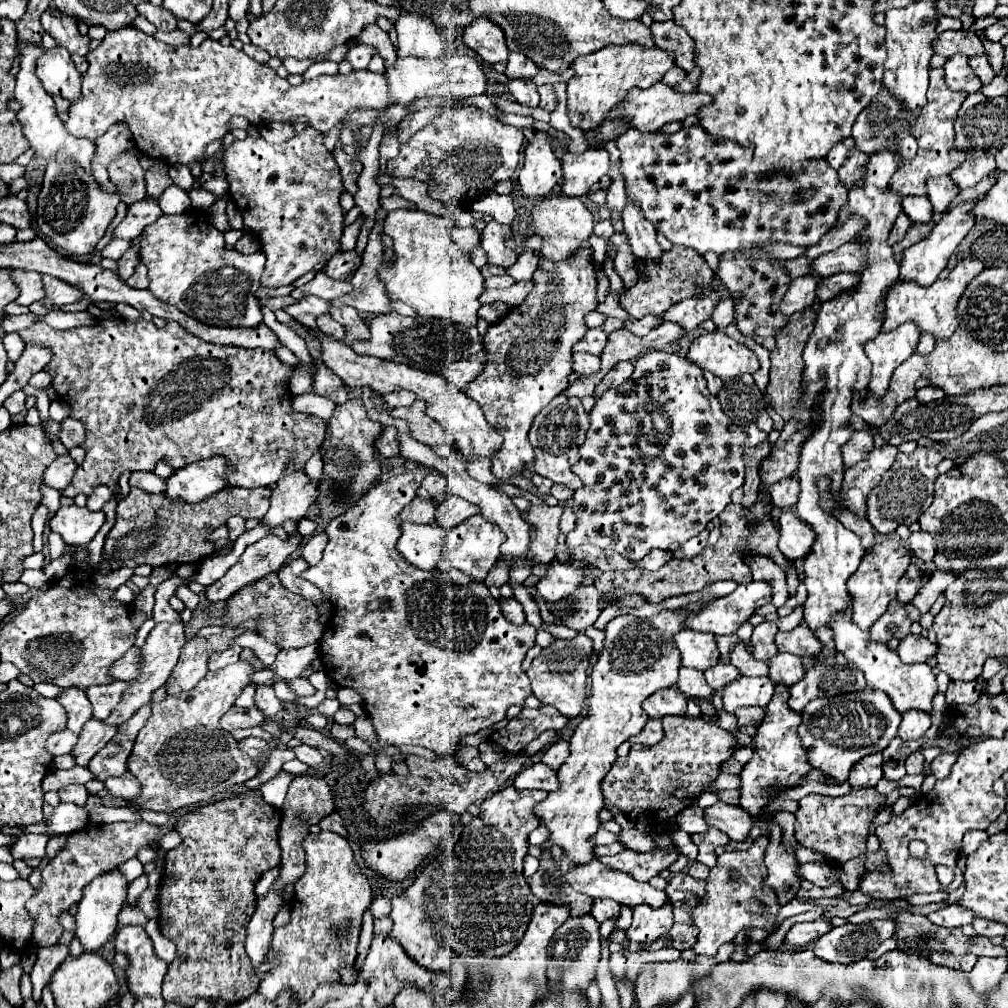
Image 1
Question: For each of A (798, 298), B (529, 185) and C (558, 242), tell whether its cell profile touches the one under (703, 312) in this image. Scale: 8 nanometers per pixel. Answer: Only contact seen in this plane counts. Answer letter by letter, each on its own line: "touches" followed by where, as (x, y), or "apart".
A: apart
B: apart
C: apart

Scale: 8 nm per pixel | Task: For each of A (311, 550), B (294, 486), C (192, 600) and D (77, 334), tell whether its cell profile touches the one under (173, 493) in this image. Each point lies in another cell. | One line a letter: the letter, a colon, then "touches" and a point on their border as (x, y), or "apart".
A: apart
B: apart
C: apart
D: touches (209, 458)

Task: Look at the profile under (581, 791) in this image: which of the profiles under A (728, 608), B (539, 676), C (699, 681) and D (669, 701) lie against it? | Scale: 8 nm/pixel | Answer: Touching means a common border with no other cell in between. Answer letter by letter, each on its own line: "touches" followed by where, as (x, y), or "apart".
A: touches (694, 612)
B: touches (588, 691)
C: touches (678, 675)
D: touches (649, 696)

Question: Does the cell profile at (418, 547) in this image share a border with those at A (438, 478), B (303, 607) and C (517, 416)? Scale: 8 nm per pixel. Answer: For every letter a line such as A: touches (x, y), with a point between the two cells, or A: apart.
A: apart
B: apart
C: apart

